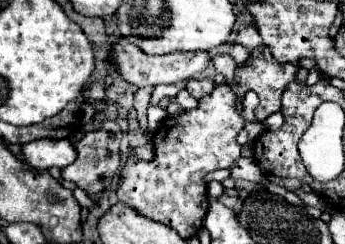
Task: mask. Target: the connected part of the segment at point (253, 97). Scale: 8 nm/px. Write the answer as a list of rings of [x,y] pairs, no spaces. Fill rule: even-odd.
[[[249,91],[245,94],[243,101],[244,106],[243,114],[248,121],[259,122],[258,120],[256,120],[253,111],[257,107],[258,103],[259,98],[254,92]]]

